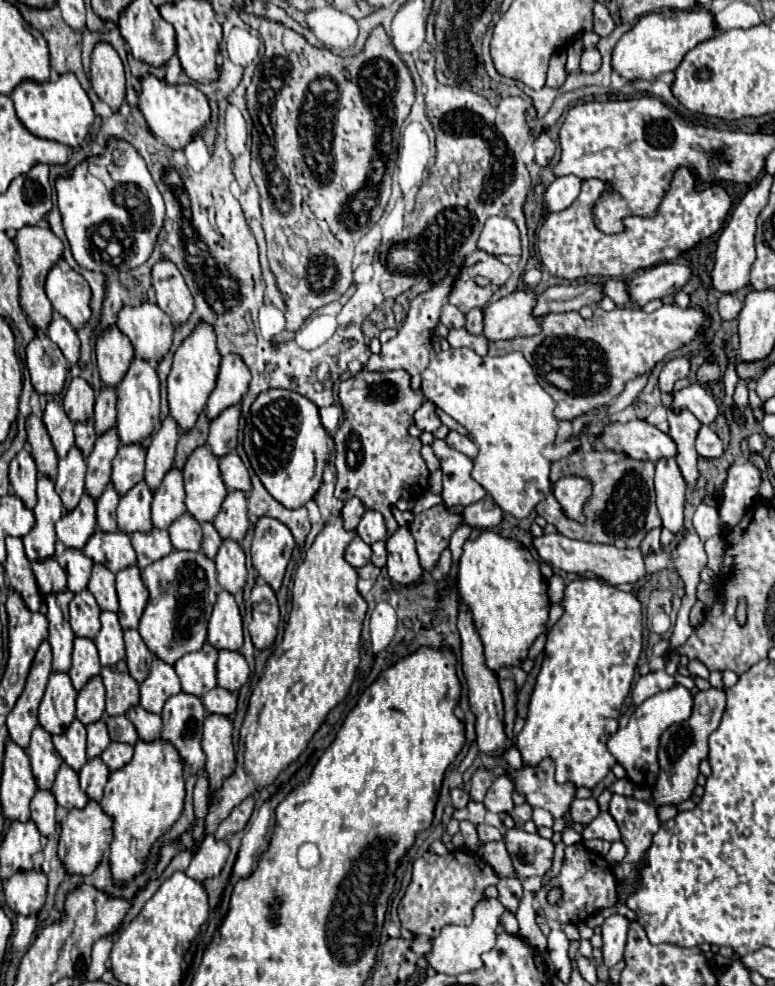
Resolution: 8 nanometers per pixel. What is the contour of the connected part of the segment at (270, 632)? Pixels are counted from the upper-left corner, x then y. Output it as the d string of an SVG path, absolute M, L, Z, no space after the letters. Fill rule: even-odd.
M256 584L252 588L252 622L248 632L252 636L252 644L256 650L266 650L274 644L278 634L280 610L274 596L274 590L268 584Z

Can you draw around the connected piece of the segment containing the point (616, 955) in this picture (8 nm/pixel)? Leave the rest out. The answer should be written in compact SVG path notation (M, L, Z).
M620 914L608 916L606 922L602 924L602 938L604 938L602 954L604 954L604 962L608 968L612 968L614 964L622 960L628 928L630 928L630 920Z

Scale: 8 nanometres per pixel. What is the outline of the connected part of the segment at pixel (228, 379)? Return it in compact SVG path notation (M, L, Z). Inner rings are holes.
M234 354L224 356L216 388L210 394L204 410L208 422L218 418L226 408L240 404L242 396L248 392L248 382L250 382L248 366L244 366L244 362L240 362L240 358L236 358Z

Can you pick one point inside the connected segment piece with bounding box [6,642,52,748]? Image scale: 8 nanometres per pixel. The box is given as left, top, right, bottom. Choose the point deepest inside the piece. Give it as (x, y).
(22, 720)

